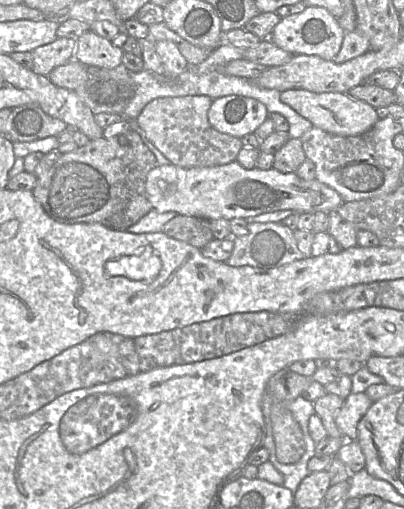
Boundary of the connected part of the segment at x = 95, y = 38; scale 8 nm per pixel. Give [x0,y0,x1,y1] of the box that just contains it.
[75,29,124,68]

